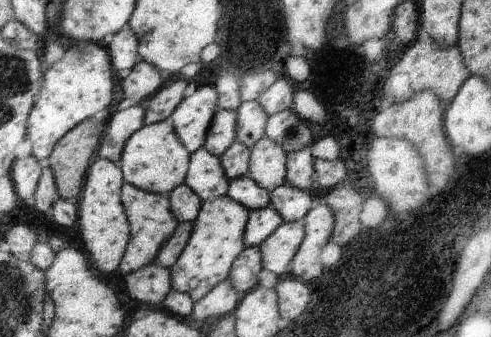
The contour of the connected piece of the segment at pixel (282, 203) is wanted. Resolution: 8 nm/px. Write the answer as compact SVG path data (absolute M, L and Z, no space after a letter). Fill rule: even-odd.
M287 183L270 191L270 199L271 207L285 219L285 223L300 222L308 216L316 204L308 190L300 190Z

